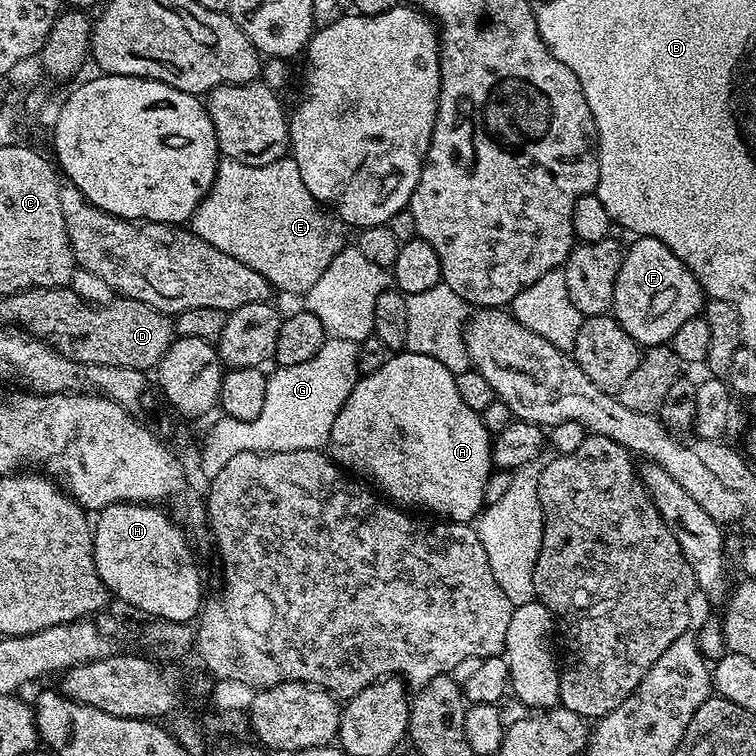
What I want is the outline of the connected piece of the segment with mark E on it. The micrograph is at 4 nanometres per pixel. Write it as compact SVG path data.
M224 158L210 190L192 215L190 228L222 254L230 254L230 258L246 262L250 270L258 270L277 293L303 294L322 278L326 266L345 247L341 225L332 224L331 219L320 201L306 190L295 160L246 166L246 162Z

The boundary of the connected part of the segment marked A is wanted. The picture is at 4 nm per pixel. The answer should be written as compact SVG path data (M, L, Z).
M400 350L395 354L389 355L388 361L378 370L361 375L359 379L357 379L354 390L350 394L350 398L346 398L342 410L338 410L338 414L334 418L332 439L330 441L330 449L332 448L330 456L335 463L340 465L341 469L347 470L349 473L357 472L357 474L352 473L357 477L365 476L365 478L360 478L367 481L373 489L383 493L393 505L403 506L408 510L420 510L416 508L425 508L428 512L437 512L437 514L440 515L437 517L443 518L445 521L454 524L466 524L475 521L480 513L484 511L486 507L484 502L486 482L490 478L492 471L494 471L492 462L493 437L490 435L490 432L488 436L488 428L480 420L483 420L481 413L470 410L470 406L466 406L466 402L462 402L462 398L458 394L455 375L449 368L442 366L442 362L438 362L426 354Z

